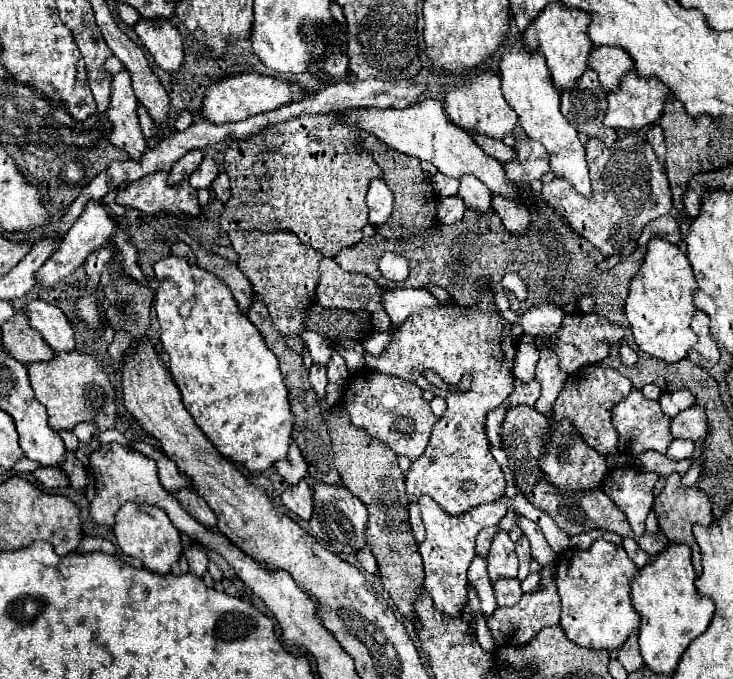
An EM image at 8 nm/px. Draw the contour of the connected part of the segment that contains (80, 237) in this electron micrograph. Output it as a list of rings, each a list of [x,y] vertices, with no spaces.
[[[89,201],[89,203],[85,205],[85,211],[81,213],[81,217],[79,217],[79,219],[75,221],[75,225],[67,231],[65,239],[61,241],[59,251],[53,253],[53,255],[43,263],[43,267],[37,271],[37,275],[35,275],[35,277],[37,277],[37,283],[49,289],[49,287],[57,285],[59,281],[63,281],[65,277],[69,277],[77,267],[83,265],[83,261],[87,259],[89,253],[101,249],[101,247],[109,241],[109,237],[111,237],[111,233],[115,231],[115,227],[117,227],[117,221],[105,211],[103,203],[101,203],[101,201]]]

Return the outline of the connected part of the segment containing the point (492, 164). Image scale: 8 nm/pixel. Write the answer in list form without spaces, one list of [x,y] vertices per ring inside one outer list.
[[[425,99],[417,105],[411,105],[407,109],[375,109],[375,107],[365,107],[365,109],[349,109],[341,111],[343,121],[359,127],[361,131],[367,131],[375,135],[381,143],[385,143],[391,149],[397,149],[399,153],[417,157],[421,161],[431,161],[441,173],[447,177],[463,177],[467,173],[475,175],[481,179],[493,193],[501,195],[519,195],[517,187],[507,179],[501,163],[497,159],[491,159],[483,149],[467,135],[463,129],[455,127],[443,113],[443,103],[437,99]]]

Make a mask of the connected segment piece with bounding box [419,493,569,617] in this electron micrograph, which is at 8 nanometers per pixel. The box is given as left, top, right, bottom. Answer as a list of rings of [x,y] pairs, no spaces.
[[[519,493],[515,497],[505,495],[499,503],[487,503],[483,507],[475,507],[475,511],[469,511],[467,515],[455,515],[455,517],[441,511],[437,507],[437,503],[427,495],[419,497],[419,507],[421,507],[421,515],[423,515],[423,525],[425,525],[425,531],[427,531],[425,541],[419,545],[419,553],[421,553],[423,569],[425,569],[423,587],[433,597],[435,607],[439,611],[451,615],[451,617],[461,613],[465,599],[467,599],[467,567],[471,565],[471,561],[475,557],[475,537],[477,537],[477,533],[487,525],[497,525],[509,509],[515,509],[517,513],[535,521],[539,525],[539,529],[543,531],[547,543],[553,547],[553,551],[561,553],[569,547],[569,535],[563,529],[557,527],[553,517],[549,517],[545,511],[537,509],[535,505],[531,505]]]

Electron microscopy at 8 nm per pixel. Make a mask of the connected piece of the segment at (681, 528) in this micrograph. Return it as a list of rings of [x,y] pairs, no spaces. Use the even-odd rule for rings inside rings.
[[[673,473],[673,475],[667,477],[667,485],[665,485],[663,493],[657,497],[657,501],[653,505],[653,511],[655,511],[657,519],[659,519],[659,527],[669,537],[669,541],[673,541],[673,543],[685,543],[685,545],[691,547],[691,551],[693,551],[693,567],[695,567],[695,573],[699,573],[701,571],[701,551],[699,551],[699,545],[697,545],[697,541],[693,537],[691,527],[695,523],[709,525],[713,521],[709,495],[699,485],[683,487],[681,485],[681,475]]]

